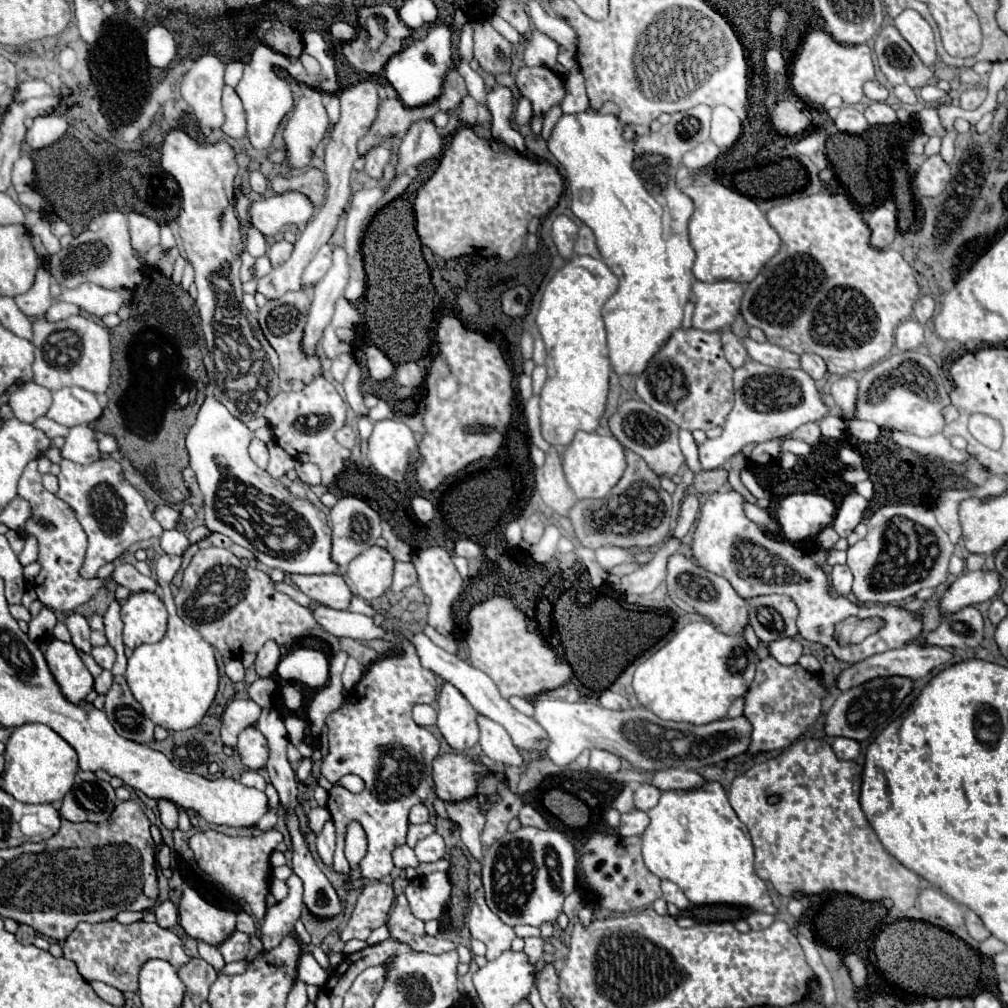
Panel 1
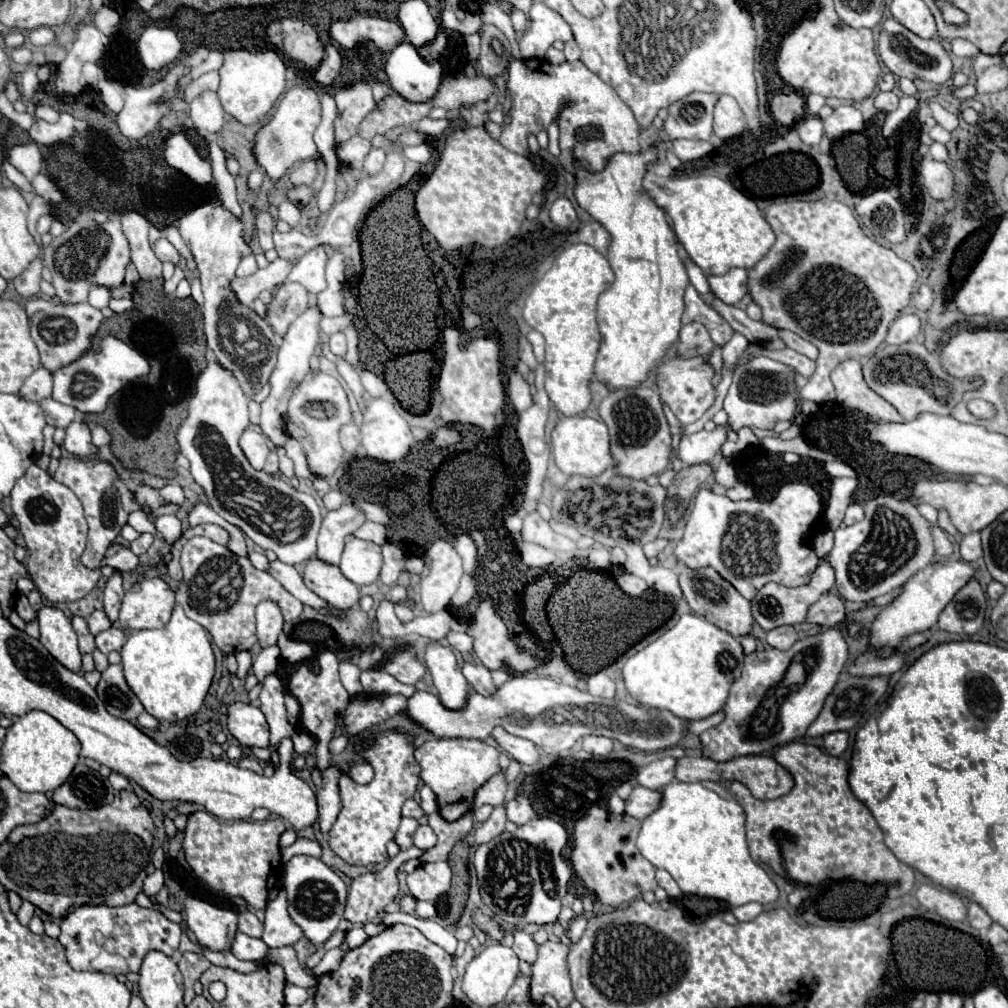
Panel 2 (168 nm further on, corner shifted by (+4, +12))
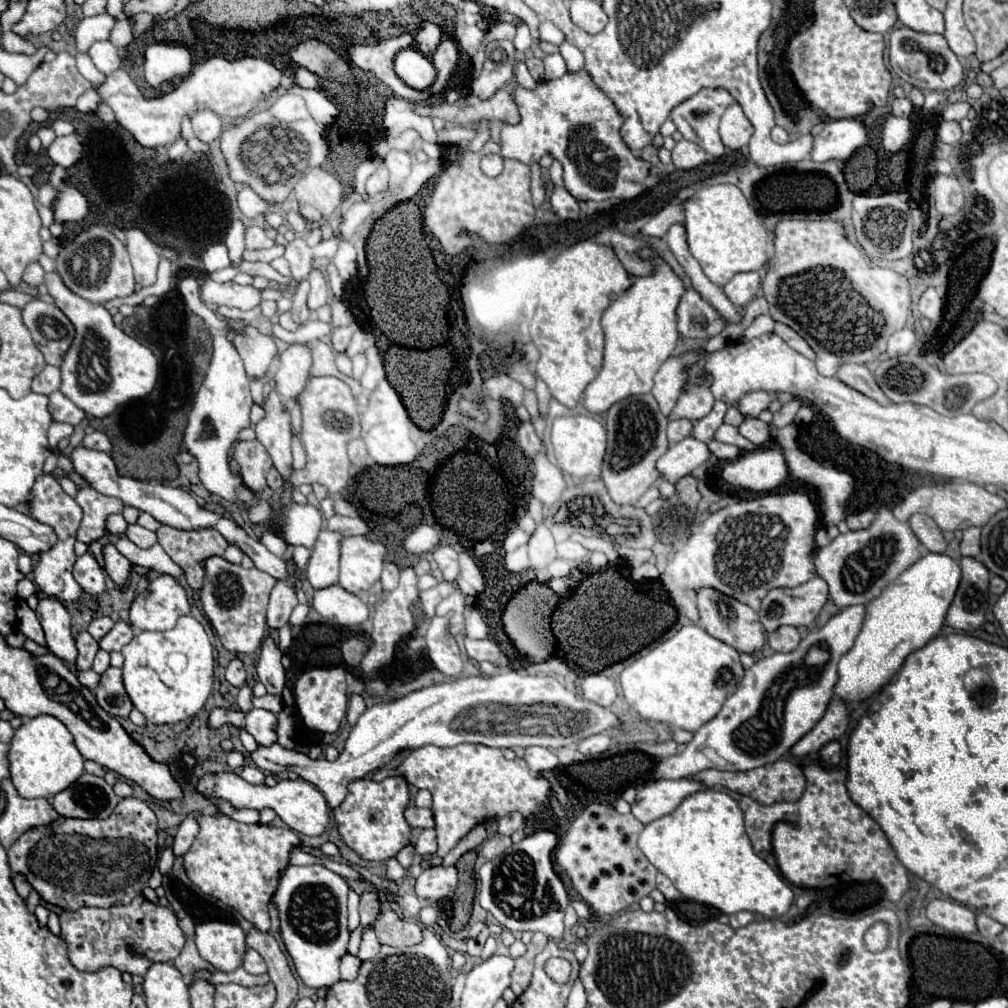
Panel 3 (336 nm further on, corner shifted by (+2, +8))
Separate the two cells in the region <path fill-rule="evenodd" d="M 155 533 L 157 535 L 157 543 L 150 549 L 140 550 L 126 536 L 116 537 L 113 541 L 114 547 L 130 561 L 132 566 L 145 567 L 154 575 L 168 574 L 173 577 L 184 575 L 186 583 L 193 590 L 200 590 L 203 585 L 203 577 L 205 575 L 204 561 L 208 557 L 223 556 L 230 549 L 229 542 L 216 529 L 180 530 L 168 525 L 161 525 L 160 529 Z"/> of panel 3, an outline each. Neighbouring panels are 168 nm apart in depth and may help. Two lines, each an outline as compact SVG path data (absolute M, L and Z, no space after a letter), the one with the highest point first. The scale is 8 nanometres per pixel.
M161 525L160 529L155 533L158 544L166 551L168 557L182 568L186 583L193 590L200 590L203 585L205 575L204 561L208 557L223 556L230 549L229 542L216 529L180 530L168 525Z
M126 536L116 537L113 542L116 550L124 555L132 566L145 567L154 575L168 574L173 577L183 575L182 568L168 557L168 554L158 542L150 547L150 549L141 550Z

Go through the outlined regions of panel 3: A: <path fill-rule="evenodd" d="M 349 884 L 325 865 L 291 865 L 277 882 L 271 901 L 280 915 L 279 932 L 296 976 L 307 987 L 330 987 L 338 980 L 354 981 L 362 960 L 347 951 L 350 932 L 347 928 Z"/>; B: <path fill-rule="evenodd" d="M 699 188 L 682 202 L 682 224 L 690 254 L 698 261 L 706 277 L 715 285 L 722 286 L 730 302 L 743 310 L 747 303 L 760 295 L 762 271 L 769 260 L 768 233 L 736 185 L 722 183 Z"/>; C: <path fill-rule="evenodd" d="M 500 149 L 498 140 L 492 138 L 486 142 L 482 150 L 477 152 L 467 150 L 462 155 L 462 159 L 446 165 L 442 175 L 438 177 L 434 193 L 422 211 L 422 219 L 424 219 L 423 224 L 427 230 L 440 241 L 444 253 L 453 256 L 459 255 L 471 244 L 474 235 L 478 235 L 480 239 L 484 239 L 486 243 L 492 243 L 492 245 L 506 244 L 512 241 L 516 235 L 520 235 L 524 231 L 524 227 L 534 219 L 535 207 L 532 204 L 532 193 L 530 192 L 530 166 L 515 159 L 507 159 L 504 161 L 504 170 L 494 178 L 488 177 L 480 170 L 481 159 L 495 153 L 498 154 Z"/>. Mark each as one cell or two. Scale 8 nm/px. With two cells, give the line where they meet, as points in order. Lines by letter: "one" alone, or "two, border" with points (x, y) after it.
A: two, border (346, 950), (338, 960), (338, 972), (341, 979)
B: two, border (761, 273), (758, 271), (738, 272), (722, 286)
C: one

